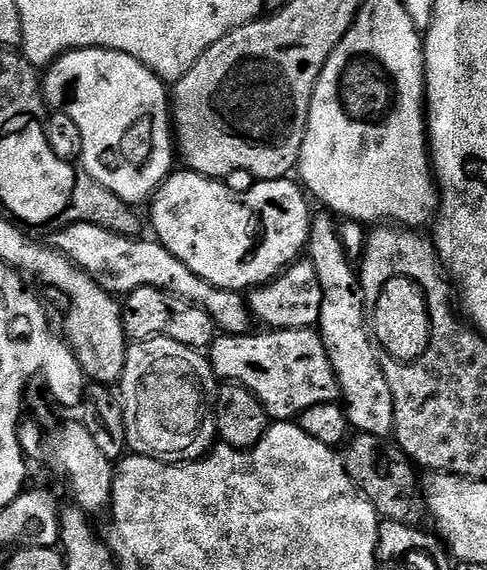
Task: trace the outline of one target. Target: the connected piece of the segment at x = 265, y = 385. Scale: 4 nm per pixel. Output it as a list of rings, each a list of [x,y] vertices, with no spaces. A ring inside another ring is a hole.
[[[315,329],[307,330],[273,330],[256,334],[226,334],[221,333],[213,338],[212,345],[207,347],[206,357],[212,363],[212,372],[217,379],[224,382],[236,382],[246,387],[266,408],[269,419],[277,422],[287,422],[299,419],[300,413],[314,404],[323,402],[336,402],[340,398],[340,385],[334,376],[334,368],[328,359],[319,333]]]

